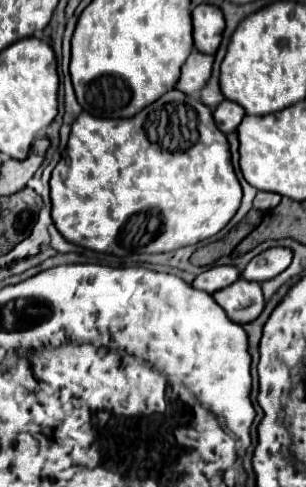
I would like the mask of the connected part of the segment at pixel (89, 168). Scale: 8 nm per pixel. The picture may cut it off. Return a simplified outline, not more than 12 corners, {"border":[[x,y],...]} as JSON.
{"border":[[211,109],[81,113],[51,175],[67,241],[125,257],[241,205]]}

